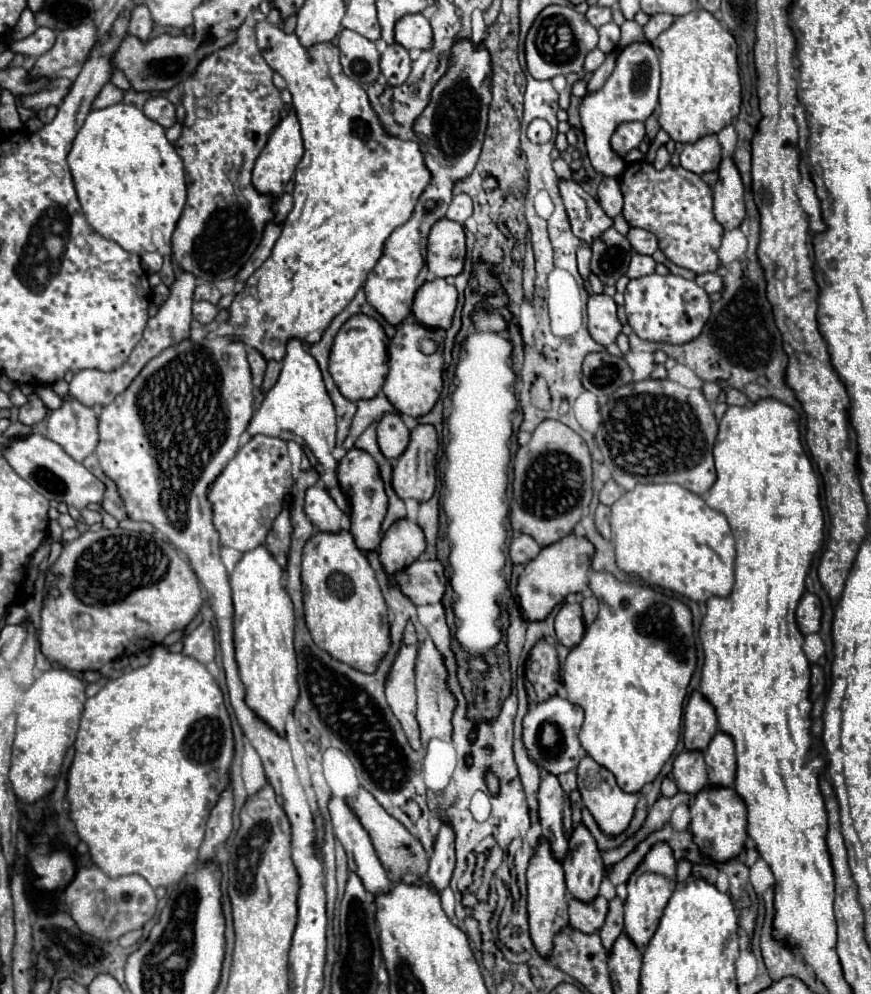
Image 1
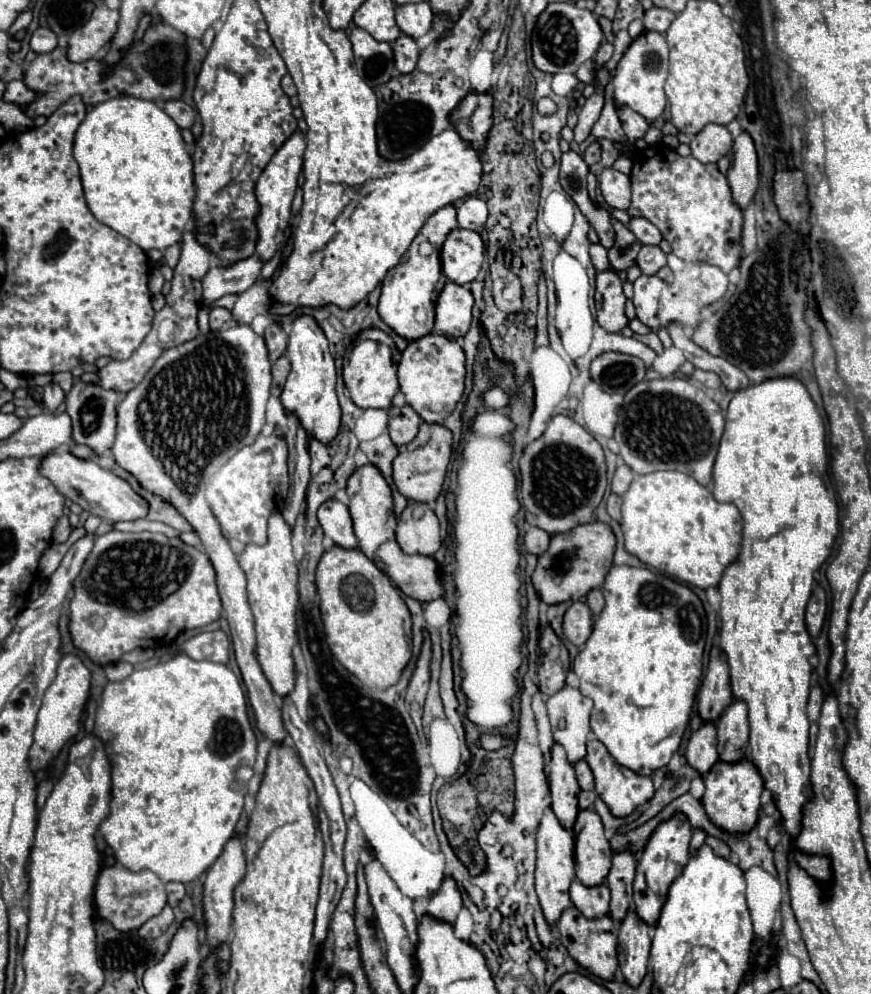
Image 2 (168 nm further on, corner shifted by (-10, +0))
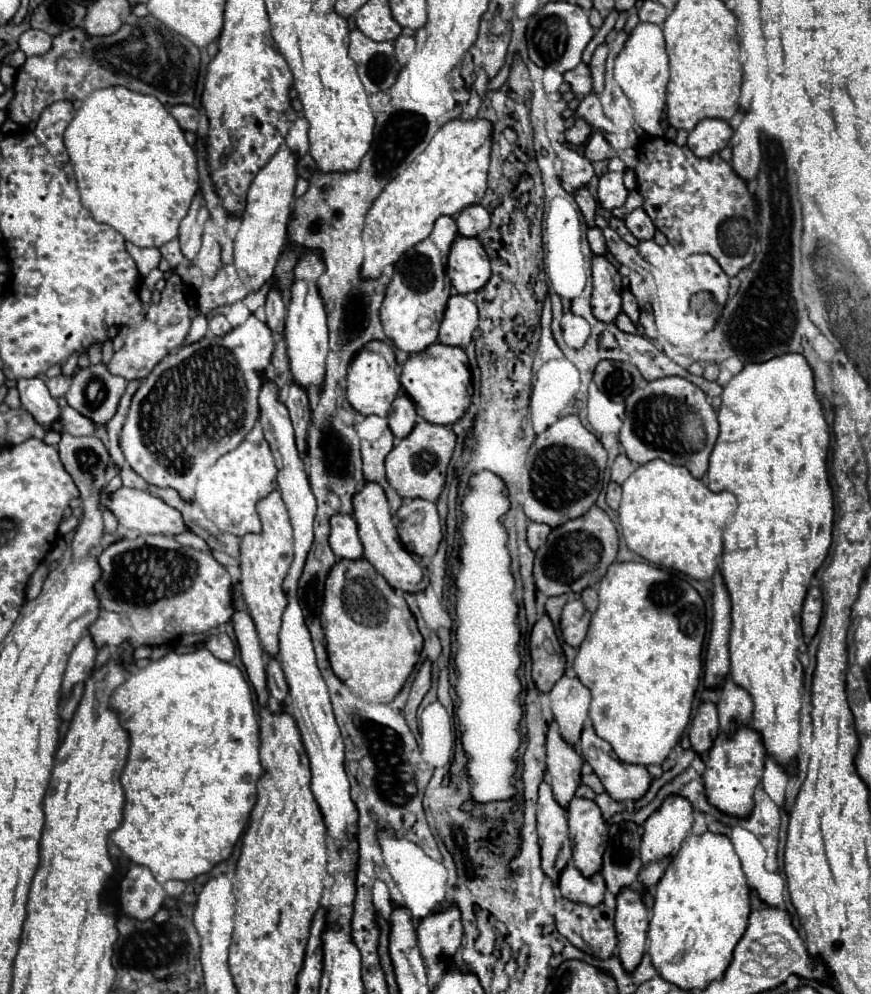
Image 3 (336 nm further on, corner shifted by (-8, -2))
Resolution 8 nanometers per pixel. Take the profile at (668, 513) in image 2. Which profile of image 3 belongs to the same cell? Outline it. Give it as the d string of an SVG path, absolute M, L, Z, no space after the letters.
M648 461L646 465L638 465L636 471L622 483L618 521L628 549L636 555L654 565L664 565L664 569L676 569L698 581L708 581L718 567L718 557L722 555L722 531L734 509L736 497L732 493L710 491L700 479L692 477L686 467L670 465L666 461Z

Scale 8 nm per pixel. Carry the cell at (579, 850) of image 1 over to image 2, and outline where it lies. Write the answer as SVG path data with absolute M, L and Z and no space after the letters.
M594 809L580 811L572 831L576 833L576 879L586 887L598 887L612 865L612 849L604 837L600 815Z

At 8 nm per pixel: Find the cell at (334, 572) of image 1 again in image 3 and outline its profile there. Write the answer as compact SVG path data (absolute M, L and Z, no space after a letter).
M342 559L332 567L324 591L322 629L334 675L368 703L390 703L422 651L422 635L404 597L366 559Z

